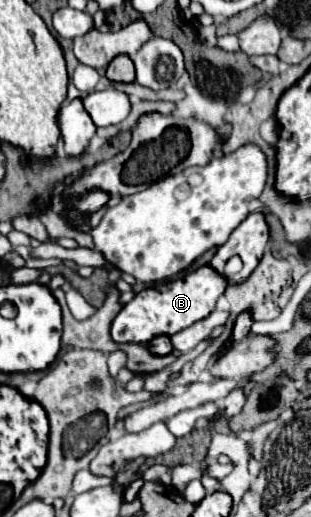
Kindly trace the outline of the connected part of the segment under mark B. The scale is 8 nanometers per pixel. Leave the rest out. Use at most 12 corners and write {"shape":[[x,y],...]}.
{"shape":[[212,267],[144,289],[112,321],[116,343],[144,345],[214,311]]}

